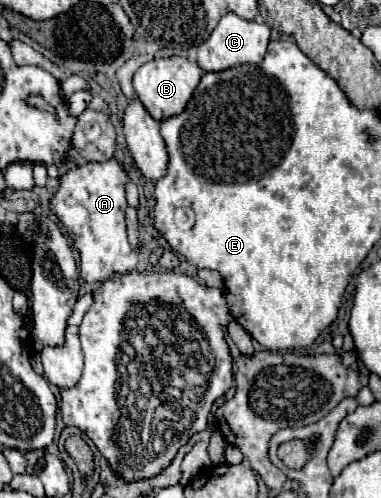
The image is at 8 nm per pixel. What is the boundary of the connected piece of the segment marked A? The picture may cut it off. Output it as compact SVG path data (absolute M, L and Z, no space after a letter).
M111 159L107 163L87 163L75 171L65 173L59 179L59 191L51 197L51 211L67 227L67 231L71 233L71 237L79 249L79 255L81 255L79 273L87 283L105 281L113 273L127 273L127 271L135 269L135 265L137 265L137 253L131 247L131 243L127 239L127 231L125 231L125 207L127 207L125 183L127 181L129 181L129 177L123 171L123 167L117 163L117 159Z

